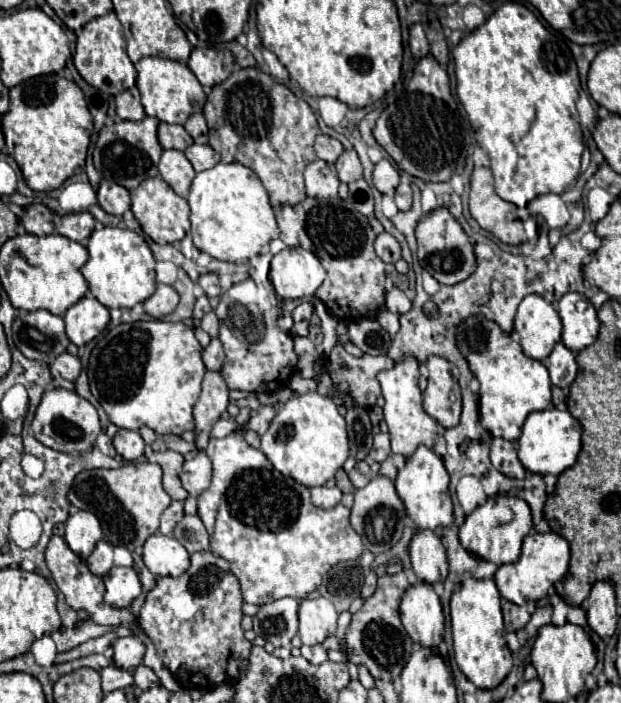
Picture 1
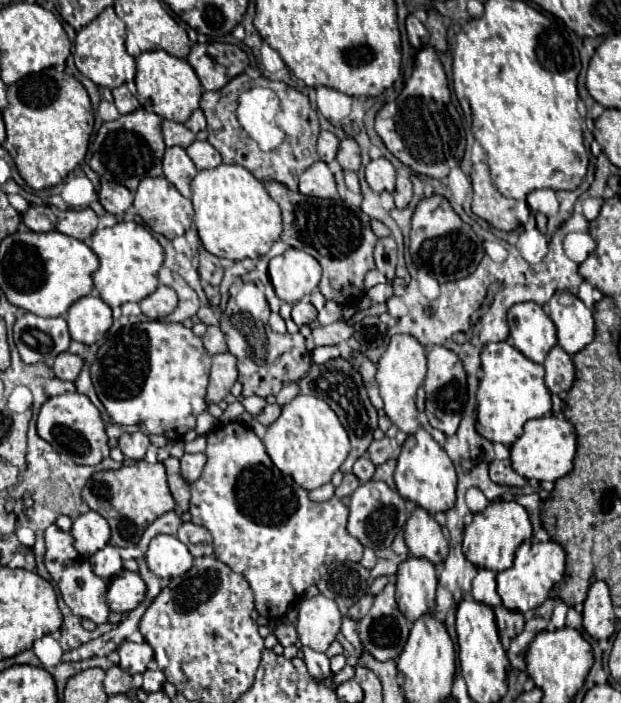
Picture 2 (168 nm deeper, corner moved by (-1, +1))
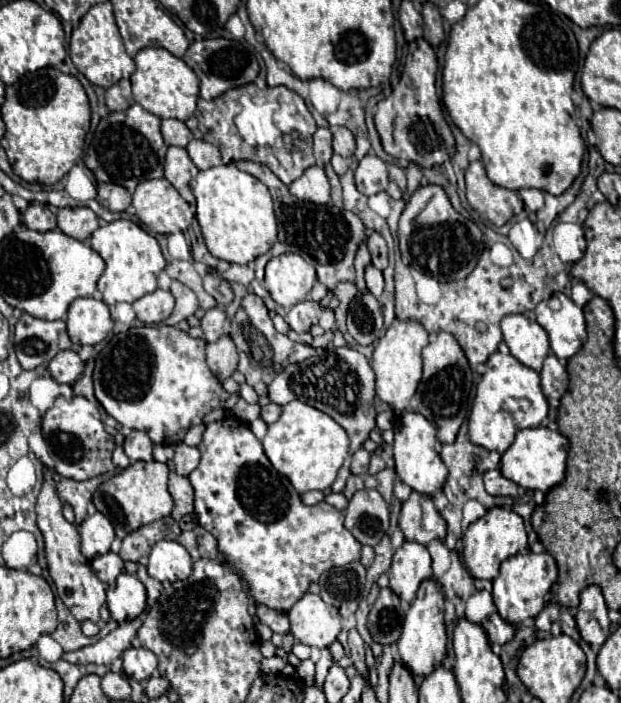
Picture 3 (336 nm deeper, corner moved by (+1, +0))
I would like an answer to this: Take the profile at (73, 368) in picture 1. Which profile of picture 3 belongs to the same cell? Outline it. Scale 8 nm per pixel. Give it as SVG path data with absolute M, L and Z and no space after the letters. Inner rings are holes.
M72 349L60 351L48 365L48 373L58 383L68 383L68 385L74 385L80 379L82 371L84 371L84 363L78 357L78 353Z

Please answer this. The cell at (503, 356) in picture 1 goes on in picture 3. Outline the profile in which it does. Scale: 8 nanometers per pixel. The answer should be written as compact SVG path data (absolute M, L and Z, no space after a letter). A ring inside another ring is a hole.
M500 351L492 353L486 361L486 373L478 383L476 399L470 411L470 441L474 445L482 445L488 451L504 453L512 445L518 429L538 427L546 419L546 415L548 401L540 389L540 375L534 369L522 365L512 355L502 355Z

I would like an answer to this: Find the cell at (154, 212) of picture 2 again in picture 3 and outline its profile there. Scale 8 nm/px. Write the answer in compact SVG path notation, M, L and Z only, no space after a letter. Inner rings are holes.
M148 179L138 183L132 205L136 217L154 233L180 233L194 221L192 207L166 179Z

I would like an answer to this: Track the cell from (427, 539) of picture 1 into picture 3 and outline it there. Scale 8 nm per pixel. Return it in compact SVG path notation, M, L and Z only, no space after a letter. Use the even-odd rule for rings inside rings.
M412 491L410 499L402 503L398 525L408 541L422 543L424 547L428 547L434 539L444 541L446 537L446 521L436 511L432 499L416 491Z

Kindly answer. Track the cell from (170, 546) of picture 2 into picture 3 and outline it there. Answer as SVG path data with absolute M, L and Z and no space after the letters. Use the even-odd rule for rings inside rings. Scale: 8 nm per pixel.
M162 539L158 541L148 557L148 573L158 581L180 581L192 573L192 557L178 543Z

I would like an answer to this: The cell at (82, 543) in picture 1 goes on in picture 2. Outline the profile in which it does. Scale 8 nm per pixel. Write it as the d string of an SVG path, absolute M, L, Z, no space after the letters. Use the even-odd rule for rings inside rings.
M90 510L74 520L72 536L74 536L76 550L84 554L84 558L90 558L92 554L96 554L98 550L102 550L108 544L110 528L104 516Z

